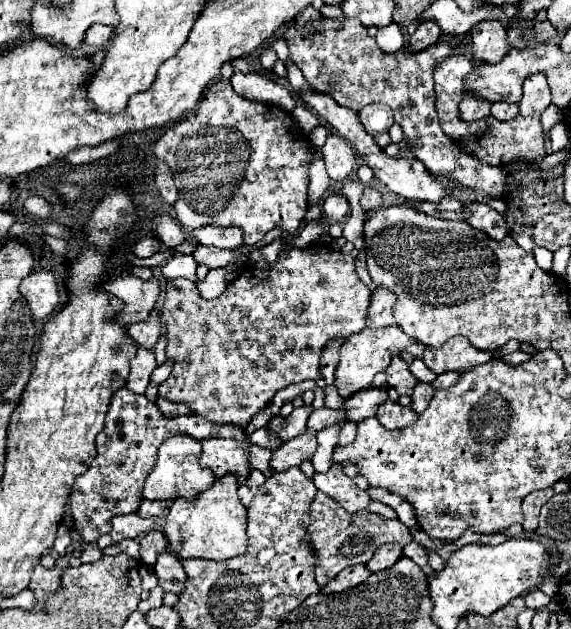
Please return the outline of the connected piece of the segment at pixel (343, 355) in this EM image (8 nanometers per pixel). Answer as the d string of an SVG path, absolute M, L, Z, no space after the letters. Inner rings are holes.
M376 287L376 291L370 297L370 305L368 305L368 323L366 329L360 333L350 335L340 349L340 363L336 367L336 389L340 393L342 399L348 399L350 395L368 389L372 385L372 379L376 373L384 371L390 365L390 359L394 355L400 353L410 353L414 357L420 357L424 353L424 343L404 335L400 331L400 327L396 327L394 323L394 315L392 309L396 305L396 295L392 291L388 291L386 287Z

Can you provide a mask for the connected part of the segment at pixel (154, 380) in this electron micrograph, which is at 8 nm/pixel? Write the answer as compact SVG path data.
M166 361L164 365L160 365L160 367L154 369L154 373L150 375L150 385L156 385L156 387L158 387L168 375L170 375L170 363Z

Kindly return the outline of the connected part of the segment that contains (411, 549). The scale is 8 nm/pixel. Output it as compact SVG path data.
M412 541L412 543L408 543L408 545L404 547L404 555L410 557L410 559L412 559L414 563L418 563L420 567L428 565L428 549L422 547L422 545L416 543L416 541Z

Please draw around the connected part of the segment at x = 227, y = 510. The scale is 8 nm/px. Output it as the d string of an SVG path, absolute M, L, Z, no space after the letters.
M224 475L214 481L212 487L198 493L192 499L176 499L166 517L166 539L172 551L182 557L200 557L200 559L230 559L246 553L246 507L238 497L238 481L234 475Z

